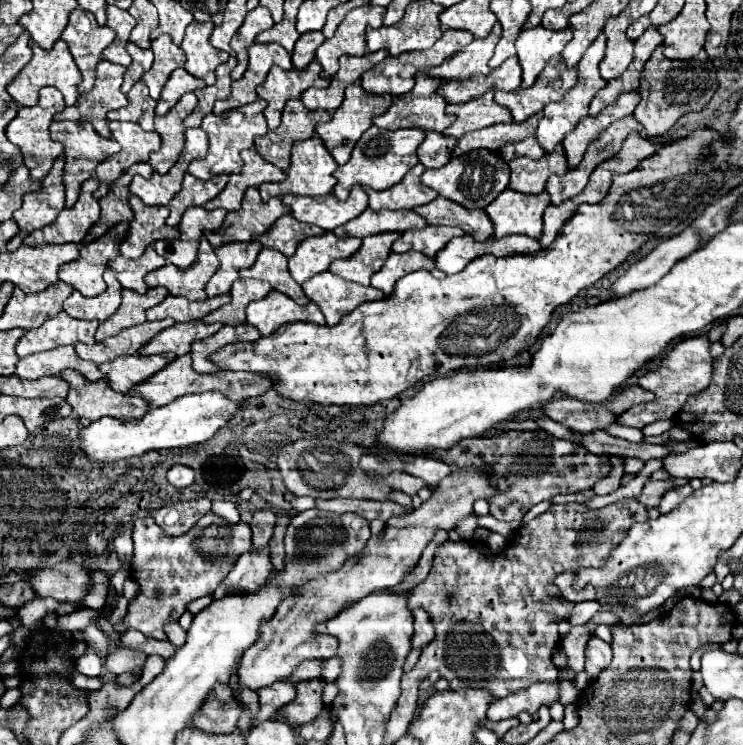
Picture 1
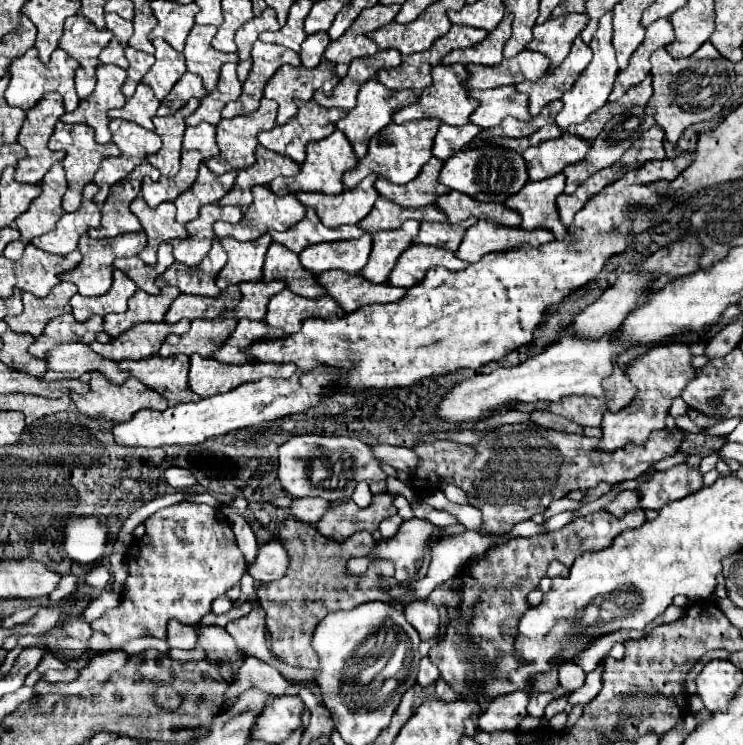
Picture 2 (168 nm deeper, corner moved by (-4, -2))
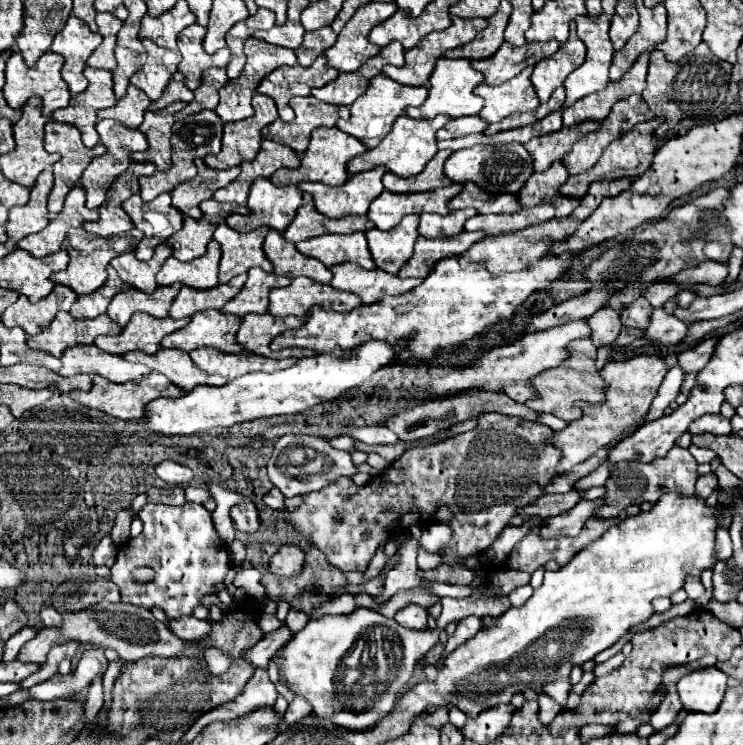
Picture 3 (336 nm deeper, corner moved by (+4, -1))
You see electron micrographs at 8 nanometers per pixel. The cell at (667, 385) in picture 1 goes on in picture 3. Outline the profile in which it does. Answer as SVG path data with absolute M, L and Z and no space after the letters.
M638 353L624 361L606 363L600 373L606 381L606 401L600 405L584 405L584 417L572 421L568 429L558 431L552 439L552 443L562 451L562 461L558 467L560 473L570 471L574 465L590 459L598 449L620 439L630 429L640 427L650 411L650 405L656 397L656 391L664 375L668 373L668 365L660 355Z

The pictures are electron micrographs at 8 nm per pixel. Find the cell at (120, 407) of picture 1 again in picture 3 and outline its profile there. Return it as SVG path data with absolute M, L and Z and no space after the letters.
M150 373L148 377L148 385L144 383L112 383L104 377L94 377L94 385L90 391L70 391L70 399L78 401L80 405L84 407L90 407L90 409L98 409L110 417L116 417L116 419L122 419L122 421L138 421L144 417L144 405L150 403L152 399L158 399L158 397L180 397L180 389L176 389L176 385L172 385L164 375L160 373Z

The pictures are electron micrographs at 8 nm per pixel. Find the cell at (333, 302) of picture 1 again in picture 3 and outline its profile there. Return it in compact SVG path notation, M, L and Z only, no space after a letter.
M342 263L342 265L332 265L332 287L340 291L354 293L362 299L362 305L370 305L380 301L384 295L400 295L408 291L410 283L400 281L398 277L378 271L378 269L362 269L352 263Z

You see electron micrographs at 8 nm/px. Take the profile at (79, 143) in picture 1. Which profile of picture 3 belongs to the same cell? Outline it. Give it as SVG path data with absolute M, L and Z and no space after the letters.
M48 121L46 135L44 135L44 149L50 153L60 153L60 161L54 165L54 189L48 197L48 211L60 213L64 207L64 197L68 191L80 181L84 169L90 165L90 161L98 155L104 155L104 145L96 145L88 149L82 139L80 131L74 125L68 123L56 123Z

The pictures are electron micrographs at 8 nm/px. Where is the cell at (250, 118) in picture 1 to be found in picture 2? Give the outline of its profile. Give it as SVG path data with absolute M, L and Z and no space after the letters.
M262 98L260 100L260 108L252 114L244 114L244 116L236 116L232 120L222 120L218 126L216 126L216 142L218 142L218 148L220 148L220 154L214 156L214 158L208 158L206 160L206 166L214 172L214 174L224 174L228 170L244 170L248 166L252 166L256 162L254 158L254 150L258 146L258 132L262 130L272 130L276 126L276 102L274 100L268 100L268 98Z

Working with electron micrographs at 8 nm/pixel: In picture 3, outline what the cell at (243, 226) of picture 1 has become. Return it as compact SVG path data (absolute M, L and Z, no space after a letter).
M256 179L252 183L246 207L254 215L256 225L266 225L276 231L284 231L292 217L296 217L298 207L310 201L306 193L300 193L296 185L276 187L268 179Z

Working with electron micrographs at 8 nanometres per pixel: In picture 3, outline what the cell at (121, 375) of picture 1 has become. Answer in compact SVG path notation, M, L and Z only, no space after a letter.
M160 349L154 355L146 355L146 353L126 353L124 359L132 361L132 363L144 363L144 365L152 367L154 371L166 375L184 393L192 391L198 385L214 385L214 387L224 385L224 377L214 375L214 373L212 375L200 373L200 369L196 369L192 365L188 353L184 353L180 349Z

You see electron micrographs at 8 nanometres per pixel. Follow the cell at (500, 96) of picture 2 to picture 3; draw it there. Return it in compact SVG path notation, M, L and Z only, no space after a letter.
M532 67L524 69L524 73L504 81L502 85L490 87L482 83L474 89L474 93L484 99L484 107L478 115L488 125L498 123L512 113L534 111L538 107L536 91L532 89L532 83L528 83L528 73L532 73Z

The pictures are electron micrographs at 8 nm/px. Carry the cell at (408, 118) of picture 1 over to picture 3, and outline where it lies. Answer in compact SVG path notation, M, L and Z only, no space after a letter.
M440 57L440 61L436 61L434 71L430 75L430 91L426 101L420 107L408 107L404 113L412 119L432 119L438 113L448 115L448 117L466 117L466 115L478 115L478 111L482 109L484 101L480 97L476 97L472 93L472 89L476 85L482 83L484 77L480 77L480 71L472 69L468 59L446 59Z

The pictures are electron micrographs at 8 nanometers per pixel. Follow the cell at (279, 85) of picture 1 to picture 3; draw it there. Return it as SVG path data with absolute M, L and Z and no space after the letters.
M320 55L310 67L294 65L294 67L278 67L270 75L266 75L256 89L262 95L268 95L276 101L278 115L282 121L292 121L292 109L288 101L296 95L310 95L310 89L324 87L334 81L338 75L336 69L326 65L326 57Z

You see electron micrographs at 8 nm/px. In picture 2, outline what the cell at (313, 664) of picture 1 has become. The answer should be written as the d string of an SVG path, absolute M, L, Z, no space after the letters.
M248 656L244 660L236 678L238 680L230 684L228 694L224 694L224 704L228 700L232 700L232 704L234 704L238 700L238 696L252 686L260 688L260 690L264 690L266 694L272 694L272 696L282 696L286 692L286 688L290 686L290 682L286 682L274 666L262 662L254 656Z

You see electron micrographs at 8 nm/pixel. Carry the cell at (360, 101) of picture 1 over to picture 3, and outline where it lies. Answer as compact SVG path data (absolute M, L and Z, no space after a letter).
M378 75L370 81L368 89L364 95L360 95L352 105L350 105L350 119L348 121L338 121L336 127L356 139L360 139L368 149L376 147L392 127L392 121L404 113L406 107L422 105L428 95L428 87L410 87L410 85L400 85L384 75Z

